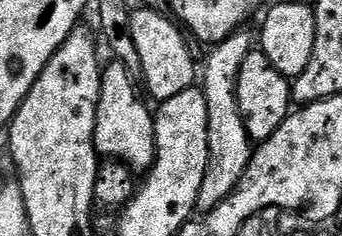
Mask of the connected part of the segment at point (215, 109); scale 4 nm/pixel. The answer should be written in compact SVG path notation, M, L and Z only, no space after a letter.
M240 29L225 41L214 44L208 50L211 52L207 55L207 64L201 67L201 90L205 105L209 105L209 161L205 181L201 181L198 206L203 213L212 211L218 203L225 201L225 197L229 197L229 193L233 193L237 181L241 181L241 173L245 173L251 160L253 140L247 136L237 105L237 77L245 57L253 49L253 43L245 32Z

